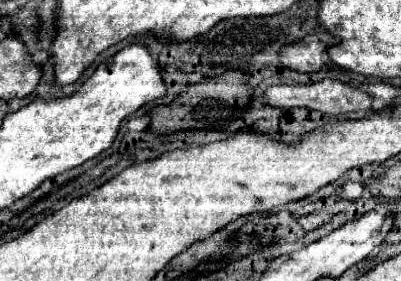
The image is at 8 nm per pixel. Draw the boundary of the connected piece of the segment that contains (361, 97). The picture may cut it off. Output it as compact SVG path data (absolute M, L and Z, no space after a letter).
M326 78L308 86L270 86L266 102L282 108L302 106L332 116L358 110L366 112L372 106L372 98L366 92L360 92L336 78Z

